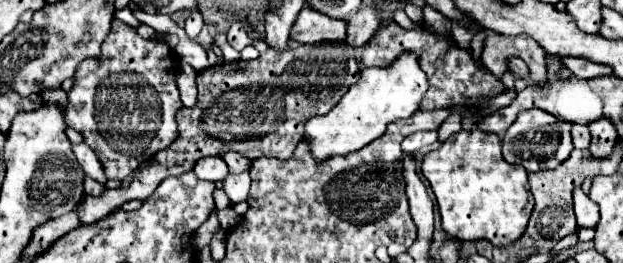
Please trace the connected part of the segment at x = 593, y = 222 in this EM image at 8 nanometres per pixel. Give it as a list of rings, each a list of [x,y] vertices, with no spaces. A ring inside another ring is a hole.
[[[577,188],[573,192],[573,202],[575,202],[575,216],[577,216],[579,228],[597,228],[597,224],[599,224],[597,204],[591,202],[589,196],[585,196],[581,192],[581,188]]]

